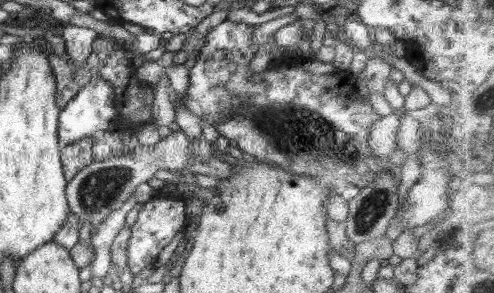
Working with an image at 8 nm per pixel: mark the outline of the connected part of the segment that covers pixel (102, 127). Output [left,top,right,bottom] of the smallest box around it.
[57,77,118,148]

